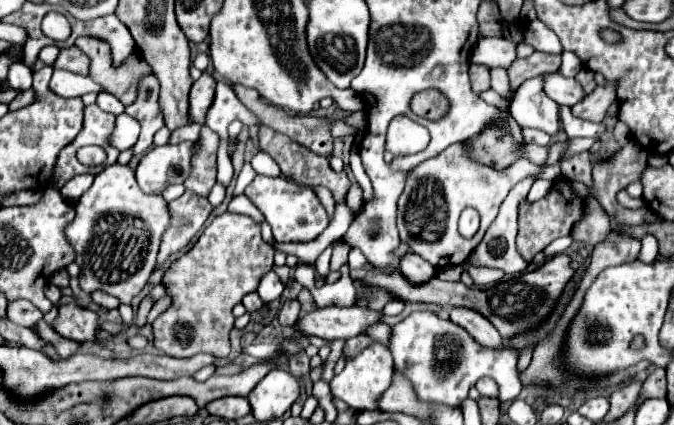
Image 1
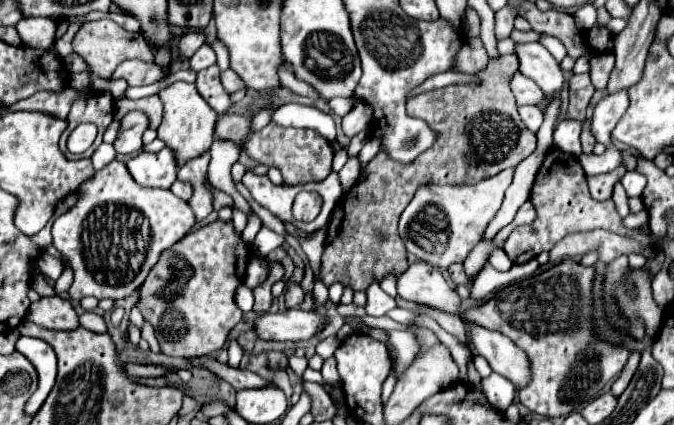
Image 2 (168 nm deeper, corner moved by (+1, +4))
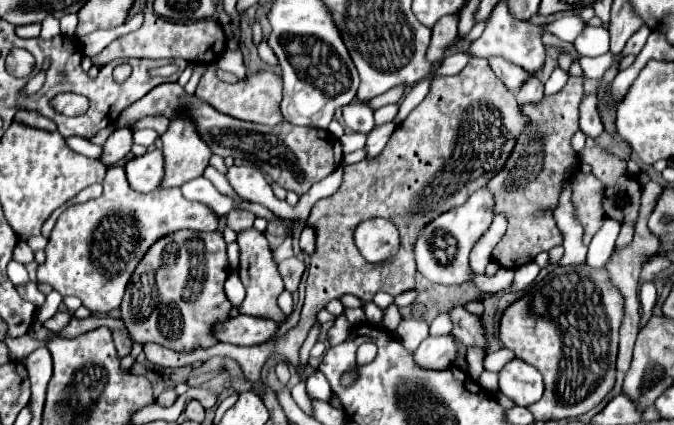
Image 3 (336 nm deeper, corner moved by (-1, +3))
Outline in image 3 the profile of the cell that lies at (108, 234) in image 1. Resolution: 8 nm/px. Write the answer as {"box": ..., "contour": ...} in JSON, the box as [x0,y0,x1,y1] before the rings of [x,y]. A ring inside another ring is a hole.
{"box":[37,166,217,314],"contour":[[[109,166],[107,176],[103,180],[103,194],[97,200],[89,200],[85,204],[69,206],[57,220],[49,244],[45,248],[45,264],[37,270],[37,280],[47,282],[57,290],[61,296],[77,296],[85,308],[89,308],[93,314],[111,312],[121,306],[125,288],[147,254],[147,250],[161,240],[163,236],[169,236],[179,230],[195,230],[195,232],[209,232],[217,228],[217,216],[207,210],[207,206],[199,202],[191,202],[183,198],[179,188],[159,188],[155,192],[143,194],[129,186],[125,170],[121,166]]]}

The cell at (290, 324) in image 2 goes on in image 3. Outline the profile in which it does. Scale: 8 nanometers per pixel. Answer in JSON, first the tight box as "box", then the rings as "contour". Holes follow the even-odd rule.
{"box":[215,314,279,346],"contour":[[[239,314],[223,322],[223,326],[217,326],[215,336],[219,338],[219,342],[255,346],[255,344],[267,342],[277,332],[279,332],[279,322],[271,318],[255,318],[255,316]]]}

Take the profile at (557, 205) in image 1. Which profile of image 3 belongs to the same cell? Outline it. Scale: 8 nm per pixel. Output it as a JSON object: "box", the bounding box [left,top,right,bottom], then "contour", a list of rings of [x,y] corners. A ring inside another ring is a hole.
{"box":[487,76,583,270],"contour":[[[571,76],[559,94],[543,98],[539,104],[521,106],[531,122],[535,122],[535,130],[531,130],[531,134],[523,134],[519,146],[515,146],[515,154],[507,160],[505,170],[495,174],[495,178],[487,184],[495,194],[495,214],[505,212],[509,218],[509,228],[493,250],[493,258],[503,268],[515,270],[527,262],[533,262],[539,252],[549,252],[562,244],[553,214],[559,206],[563,186],[581,170],[581,158],[571,146],[571,136],[579,130],[581,100],[583,78]]]}

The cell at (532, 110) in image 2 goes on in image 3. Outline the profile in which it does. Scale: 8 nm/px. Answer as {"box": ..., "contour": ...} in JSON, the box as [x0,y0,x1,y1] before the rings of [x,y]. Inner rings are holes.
{"box":[517,76,543,106],"contour":[[[531,76],[527,80],[527,88],[523,88],[523,90],[517,92],[517,102],[521,106],[525,106],[525,104],[537,104],[541,98],[543,98],[543,84],[535,76]]]}

